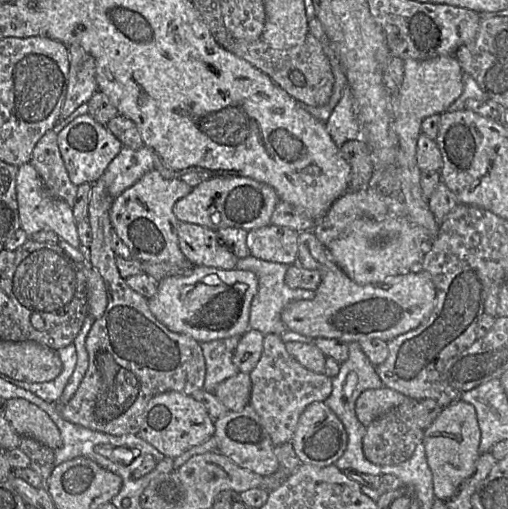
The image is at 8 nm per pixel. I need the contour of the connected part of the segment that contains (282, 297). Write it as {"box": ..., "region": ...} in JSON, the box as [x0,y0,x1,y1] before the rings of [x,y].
{"box":[236,256,315,335],"region":[[[247,256],[246,258],[238,259],[236,268],[251,271],[255,273],[258,278],[258,291],[251,303],[249,326],[251,329],[258,330],[264,335],[280,335],[287,331],[285,324],[281,320],[283,309],[293,301],[309,300],[315,296],[315,290],[293,289],[286,285],[284,279],[289,268],[289,265],[287,264],[270,262]]]}

